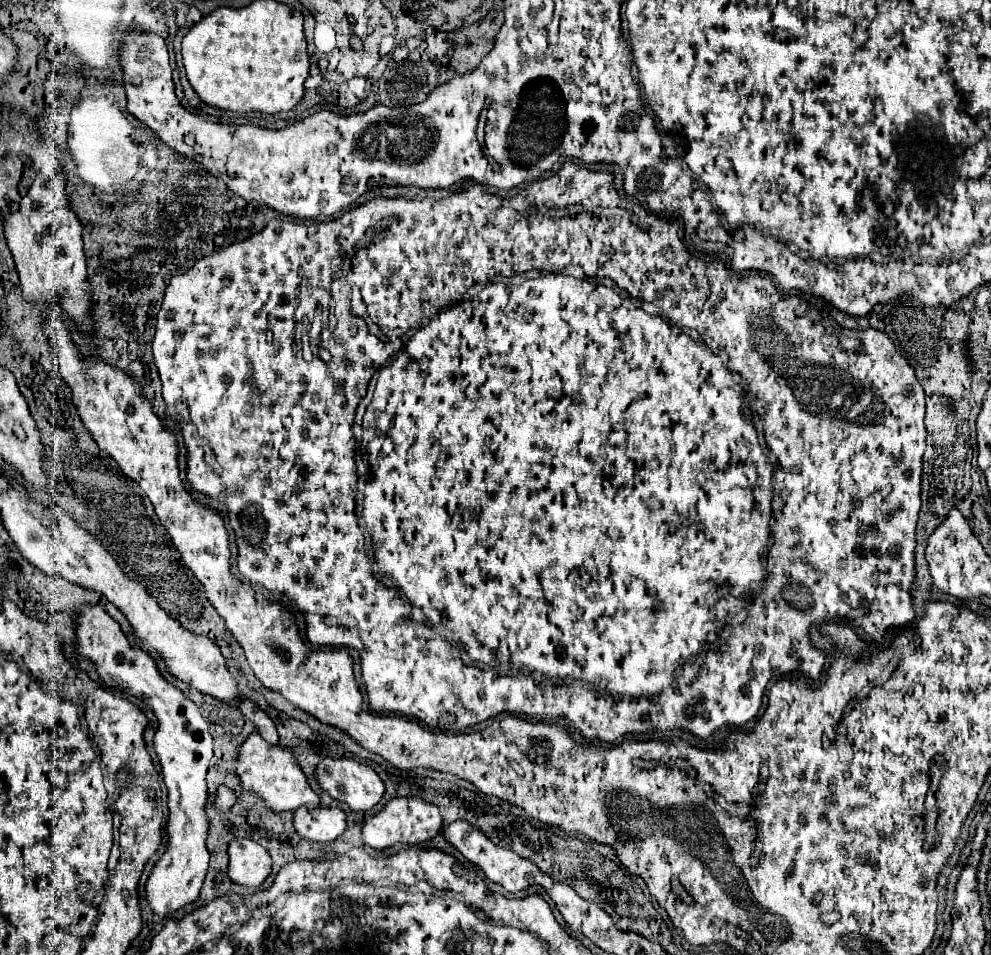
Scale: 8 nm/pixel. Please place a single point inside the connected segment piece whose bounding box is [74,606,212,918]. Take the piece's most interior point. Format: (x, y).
(183, 744)

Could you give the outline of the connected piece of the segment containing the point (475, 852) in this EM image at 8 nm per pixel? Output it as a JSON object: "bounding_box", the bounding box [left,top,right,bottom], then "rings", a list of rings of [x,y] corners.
{"bounding_box":[442,820,552,894],"rings":[[[454,820],[452,824],[448,824],[444,830],[442,830],[442,836],[446,842],[450,842],[458,852],[462,852],[472,864],[476,864],[478,868],[484,870],[484,874],[492,880],[492,882],[498,882],[502,884],[508,892],[516,894],[516,892],[522,892],[524,888],[528,886],[534,886],[534,884],[540,884],[544,886],[546,890],[552,888],[552,880],[550,876],[546,876],[544,872],[540,872],[540,868],[526,860],[526,858],[520,858],[518,854],[514,854],[512,850],[506,850],[506,848],[500,848],[496,846],[486,834],[482,834],[478,828],[470,826],[466,820]]]}

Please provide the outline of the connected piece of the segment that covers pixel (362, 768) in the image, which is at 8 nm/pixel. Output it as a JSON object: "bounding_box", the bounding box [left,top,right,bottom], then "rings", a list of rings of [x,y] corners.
{"bounding_box":[316,758,384,810],"rings":[[[324,758],[316,768],[318,784],[352,810],[372,810],[384,796],[380,776],[366,764],[348,758]]]}

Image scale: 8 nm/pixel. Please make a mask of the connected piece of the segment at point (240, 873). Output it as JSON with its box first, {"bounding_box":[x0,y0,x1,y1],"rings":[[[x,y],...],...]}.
{"bounding_box":[228,838,272,886],"rings":[[[234,838],[228,846],[228,874],[242,886],[262,886],[272,870],[272,858],[266,848],[248,838]]]}

